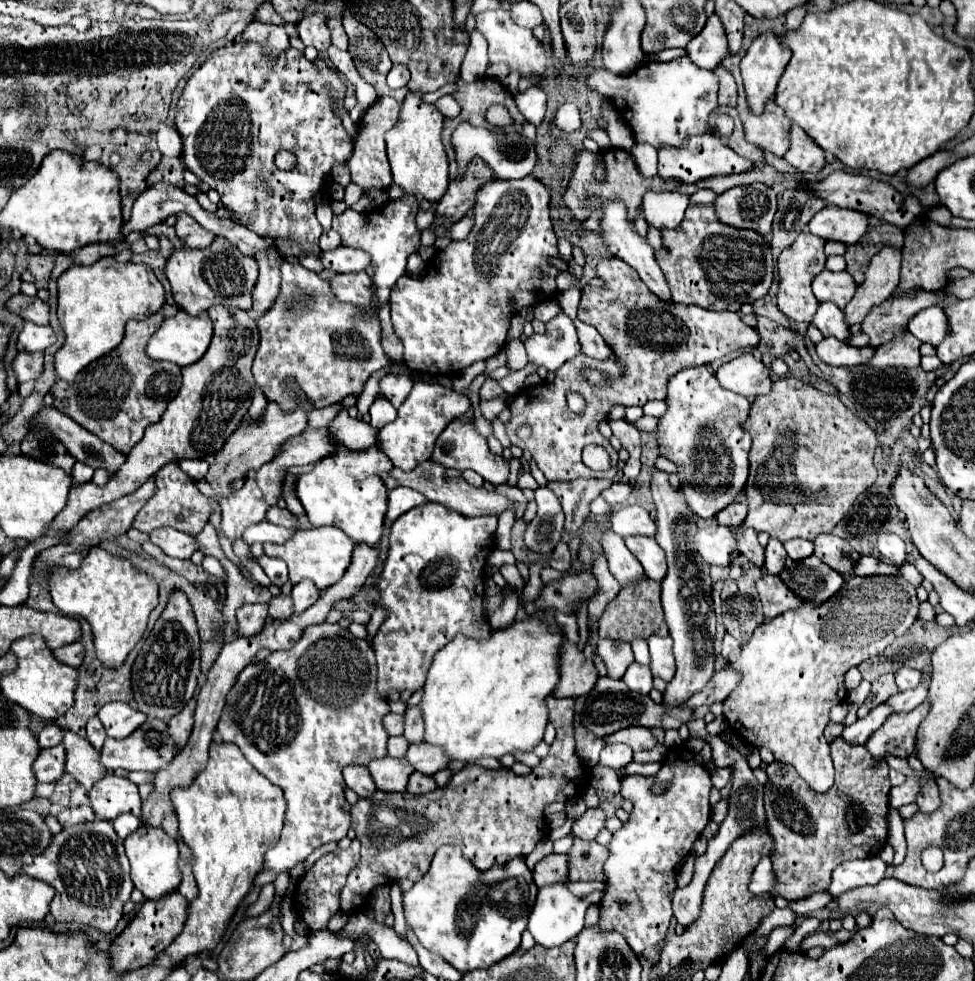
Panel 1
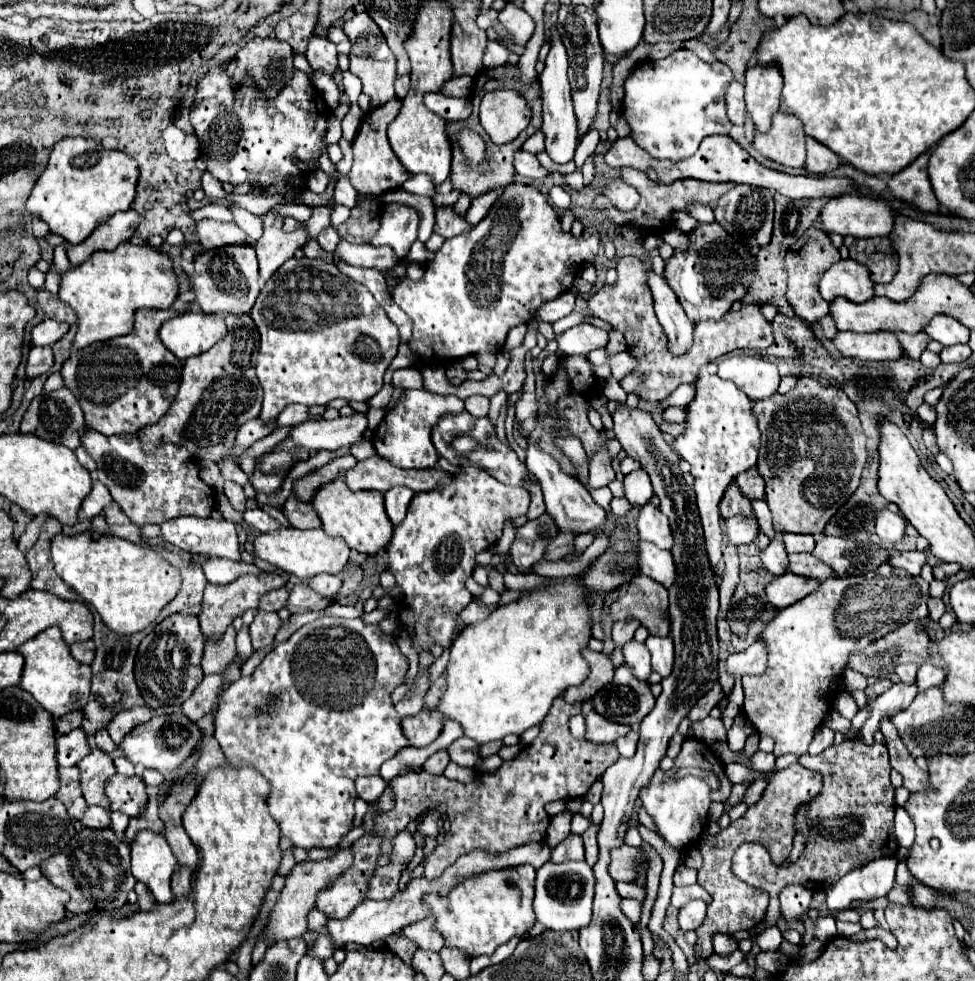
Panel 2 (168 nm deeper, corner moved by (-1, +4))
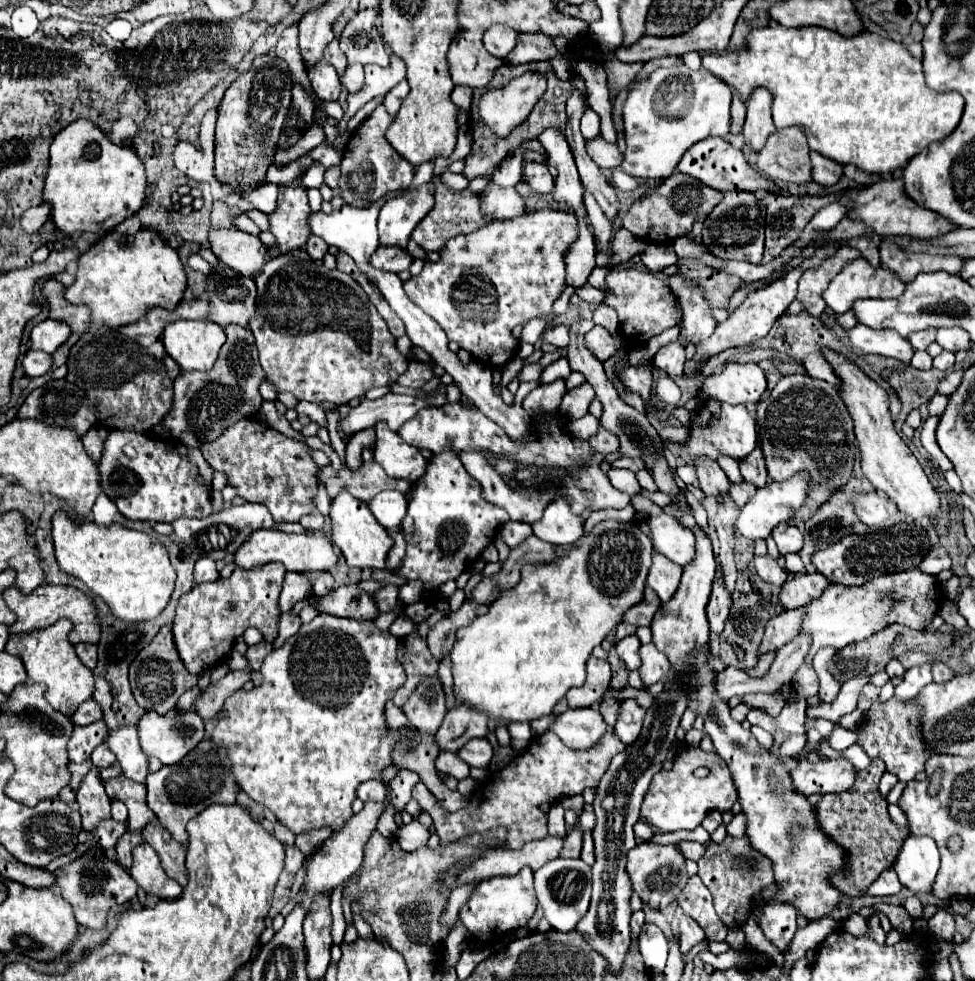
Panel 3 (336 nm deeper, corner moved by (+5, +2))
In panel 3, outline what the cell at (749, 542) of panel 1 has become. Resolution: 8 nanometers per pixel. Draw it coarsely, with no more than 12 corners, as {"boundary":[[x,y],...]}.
{"boundary":[[698,458],[696,472],[704,494],[720,496],[730,480],[712,458]]}

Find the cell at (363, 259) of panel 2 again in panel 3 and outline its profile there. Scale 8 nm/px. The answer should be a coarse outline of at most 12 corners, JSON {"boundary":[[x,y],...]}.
{"boundary":[[380,246],[370,264],[386,272],[402,272],[412,256],[398,246]]}

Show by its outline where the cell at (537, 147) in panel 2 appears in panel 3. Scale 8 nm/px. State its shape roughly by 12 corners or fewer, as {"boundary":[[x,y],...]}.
{"boundary":[[530,144],[514,150],[500,162],[492,174],[498,186],[516,186],[526,150],[546,156],[542,144]]}

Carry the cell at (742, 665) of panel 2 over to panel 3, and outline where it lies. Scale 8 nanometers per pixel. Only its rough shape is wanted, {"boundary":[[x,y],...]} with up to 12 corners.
{"boundary":[[804,608],[784,610],[766,624],[760,654],[774,652],[794,636]]}

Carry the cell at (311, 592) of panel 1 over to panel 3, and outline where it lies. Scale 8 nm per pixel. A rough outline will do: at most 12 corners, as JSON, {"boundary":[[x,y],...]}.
{"boundary":[[322,572],[314,582],[314,594],[322,596],[334,588],[330,572]]}

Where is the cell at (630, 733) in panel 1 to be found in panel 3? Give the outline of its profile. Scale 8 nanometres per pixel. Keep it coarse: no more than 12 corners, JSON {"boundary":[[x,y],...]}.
{"boundary":[[568,708],[548,730],[568,748],[592,748],[608,730],[594,708]]}

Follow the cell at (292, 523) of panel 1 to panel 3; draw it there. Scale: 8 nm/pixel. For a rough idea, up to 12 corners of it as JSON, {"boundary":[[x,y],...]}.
{"boundary":[[318,510],[302,516],[300,524],[308,530],[324,528],[324,516]]}

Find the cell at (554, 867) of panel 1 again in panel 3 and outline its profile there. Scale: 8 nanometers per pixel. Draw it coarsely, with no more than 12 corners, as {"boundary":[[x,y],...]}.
{"boundary":[[572,828],[562,858],[580,858],[582,830]]}

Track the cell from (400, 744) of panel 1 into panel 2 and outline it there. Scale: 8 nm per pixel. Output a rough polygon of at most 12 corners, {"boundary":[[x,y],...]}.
{"boundary":[[422,710],[402,718],[410,746],[422,748],[438,738],[442,716]]}

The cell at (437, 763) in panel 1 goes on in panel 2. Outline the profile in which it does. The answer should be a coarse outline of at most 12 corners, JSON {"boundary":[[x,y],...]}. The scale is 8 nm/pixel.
{"boundary":[[458,738],[446,748],[458,766],[474,766],[478,744],[470,738]]}

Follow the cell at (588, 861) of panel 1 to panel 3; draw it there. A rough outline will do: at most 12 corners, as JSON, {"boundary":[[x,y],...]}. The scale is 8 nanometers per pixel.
{"boundary":[[678,844],[628,852],[634,892],[658,910],[688,882]]}

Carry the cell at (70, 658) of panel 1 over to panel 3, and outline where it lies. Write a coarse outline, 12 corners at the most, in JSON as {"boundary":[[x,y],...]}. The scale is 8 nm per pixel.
{"boundary":[[78,644],[76,654],[84,666],[94,670],[98,644]]}

